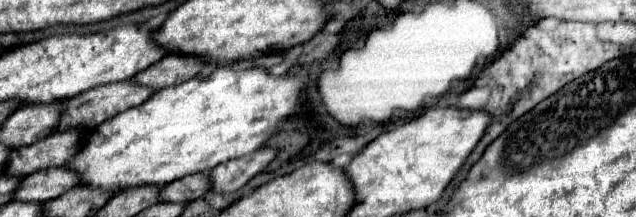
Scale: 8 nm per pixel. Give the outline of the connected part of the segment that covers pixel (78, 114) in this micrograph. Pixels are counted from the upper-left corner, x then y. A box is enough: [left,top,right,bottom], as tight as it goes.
[58,80,156,130]

